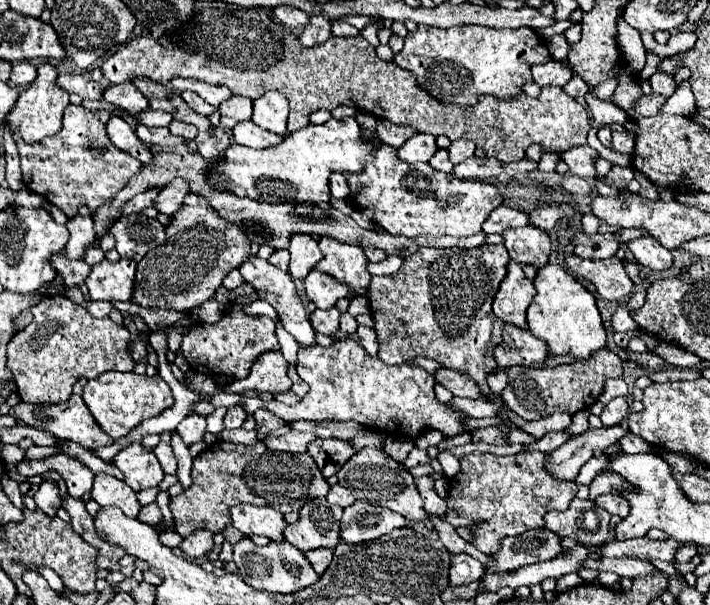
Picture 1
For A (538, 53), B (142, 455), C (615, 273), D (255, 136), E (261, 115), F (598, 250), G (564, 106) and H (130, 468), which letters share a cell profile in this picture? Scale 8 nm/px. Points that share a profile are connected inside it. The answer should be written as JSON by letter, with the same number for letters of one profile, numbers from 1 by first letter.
{"A":1,"B":2,"C":3,"D":4,"E":5,"F":6,"G":7,"H":2}

